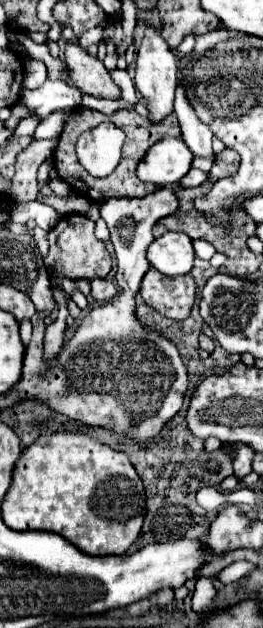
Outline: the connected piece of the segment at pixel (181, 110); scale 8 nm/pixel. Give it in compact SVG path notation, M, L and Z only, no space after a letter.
M181 85L177 87L177 93L175 93L175 115L181 125L181 139L191 149L191 153L195 157L213 159L213 149L211 149L213 131L203 121L199 121Z

